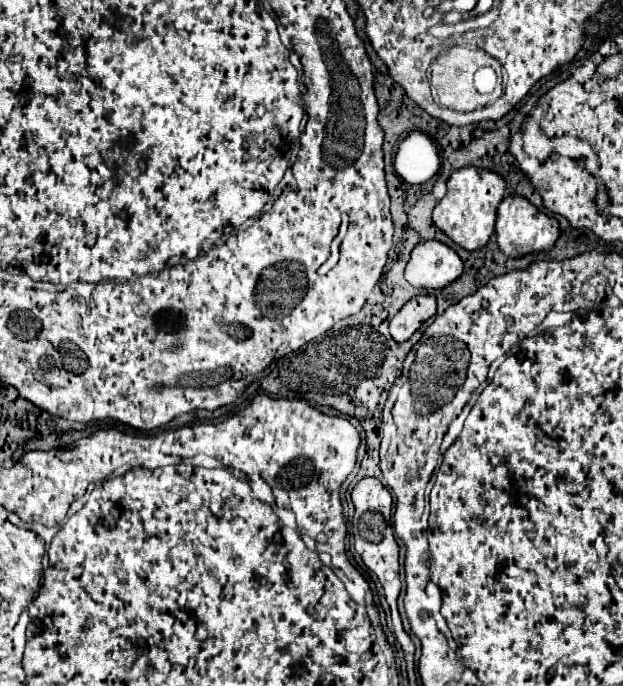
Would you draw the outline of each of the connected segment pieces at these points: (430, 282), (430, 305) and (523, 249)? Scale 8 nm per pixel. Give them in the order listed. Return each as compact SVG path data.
M436 239L420 241L414 247L404 273L406 281L412 287L424 291L442 289L460 275L462 275L462 259L458 257L458 253Z
M416 295L390 321L390 333L398 343L408 341L414 335L414 331L418 331L420 325L434 315L436 315L436 297Z
M508 195L498 205L498 217L496 217L496 239L502 253L510 257L520 257L534 251L548 251L560 235L560 225L554 217L540 213L526 197L522 195Z

